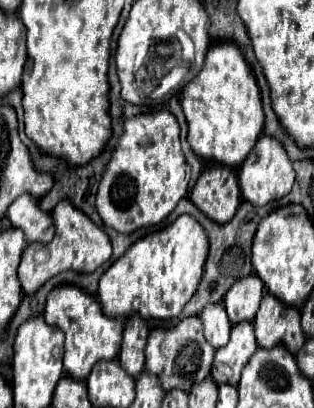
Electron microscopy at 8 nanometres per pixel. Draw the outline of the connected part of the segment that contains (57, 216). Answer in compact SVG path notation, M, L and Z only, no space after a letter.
M62 199L54 211L54 239L46 245L30 243L24 253L18 267L18 281L26 293L36 293L48 279L62 271L78 271L78 273L94 273L102 263L106 263L112 255L110 237L90 221L88 215L84 215L80 209L76 209L68 199Z

